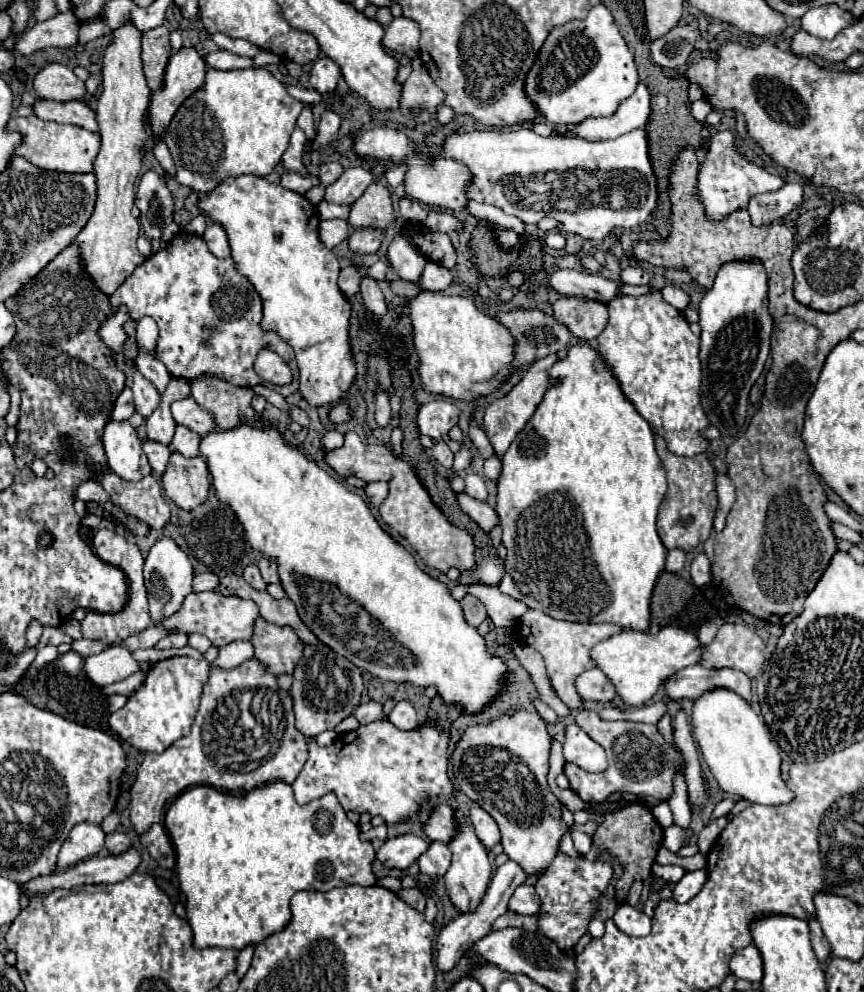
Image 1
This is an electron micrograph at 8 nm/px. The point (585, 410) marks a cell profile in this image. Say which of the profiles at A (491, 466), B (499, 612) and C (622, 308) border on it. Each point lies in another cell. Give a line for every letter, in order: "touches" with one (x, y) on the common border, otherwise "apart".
A: touches (501, 470)
B: touches (512, 596)
C: touches (623, 392)

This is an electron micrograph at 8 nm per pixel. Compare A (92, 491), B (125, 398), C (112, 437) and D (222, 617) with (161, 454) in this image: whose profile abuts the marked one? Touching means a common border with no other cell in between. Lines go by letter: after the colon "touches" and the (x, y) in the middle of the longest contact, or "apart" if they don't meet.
A: apart
B: apart
C: touches (146, 457)
D: apart

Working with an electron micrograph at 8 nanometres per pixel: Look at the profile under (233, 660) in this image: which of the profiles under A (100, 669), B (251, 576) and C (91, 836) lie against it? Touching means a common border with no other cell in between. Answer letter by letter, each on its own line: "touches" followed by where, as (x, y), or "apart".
A: apart
B: apart
C: apart

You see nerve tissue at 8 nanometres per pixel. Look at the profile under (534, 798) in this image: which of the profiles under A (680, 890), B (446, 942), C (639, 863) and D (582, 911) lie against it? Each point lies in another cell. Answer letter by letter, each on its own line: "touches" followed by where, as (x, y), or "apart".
A: apart
B: touches (519, 865)
C: apart
D: touches (550, 864)

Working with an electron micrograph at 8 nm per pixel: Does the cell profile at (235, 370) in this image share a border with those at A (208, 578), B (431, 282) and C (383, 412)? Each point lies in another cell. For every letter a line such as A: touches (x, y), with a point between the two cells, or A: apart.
A: apart
B: apart
C: apart

